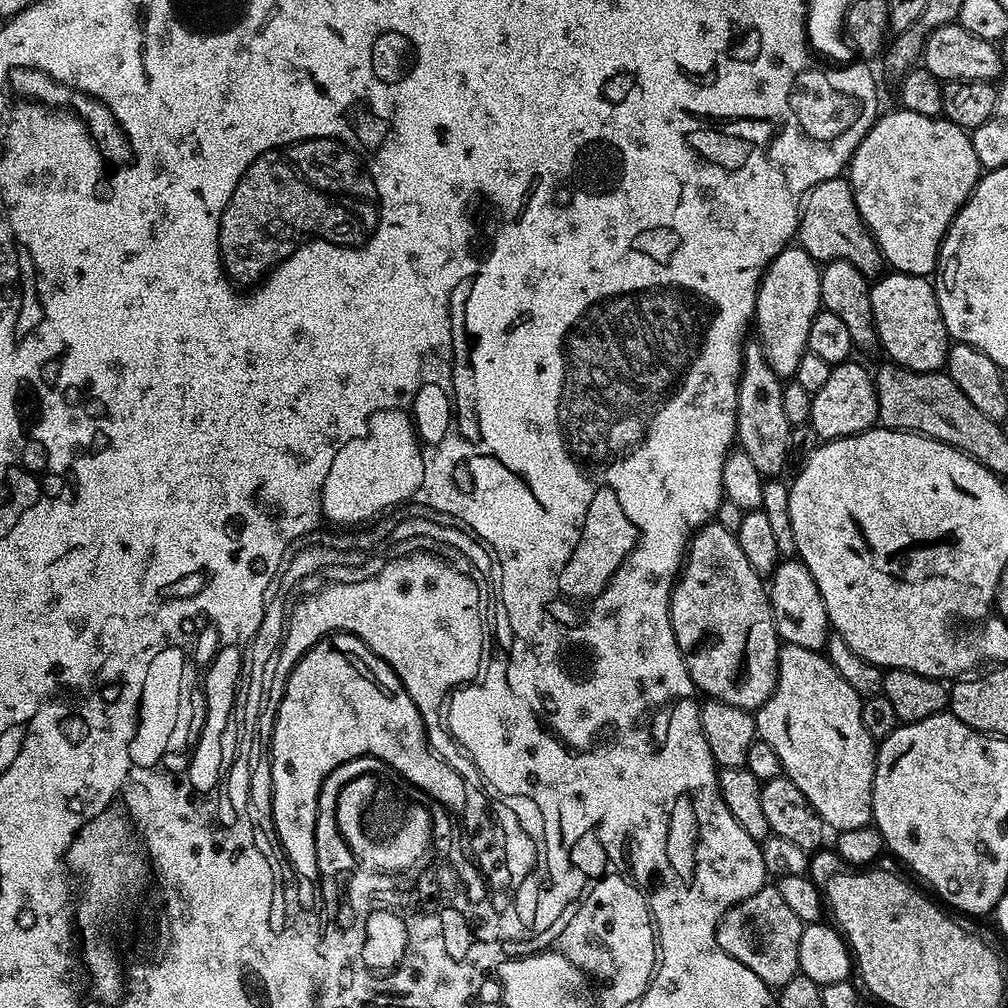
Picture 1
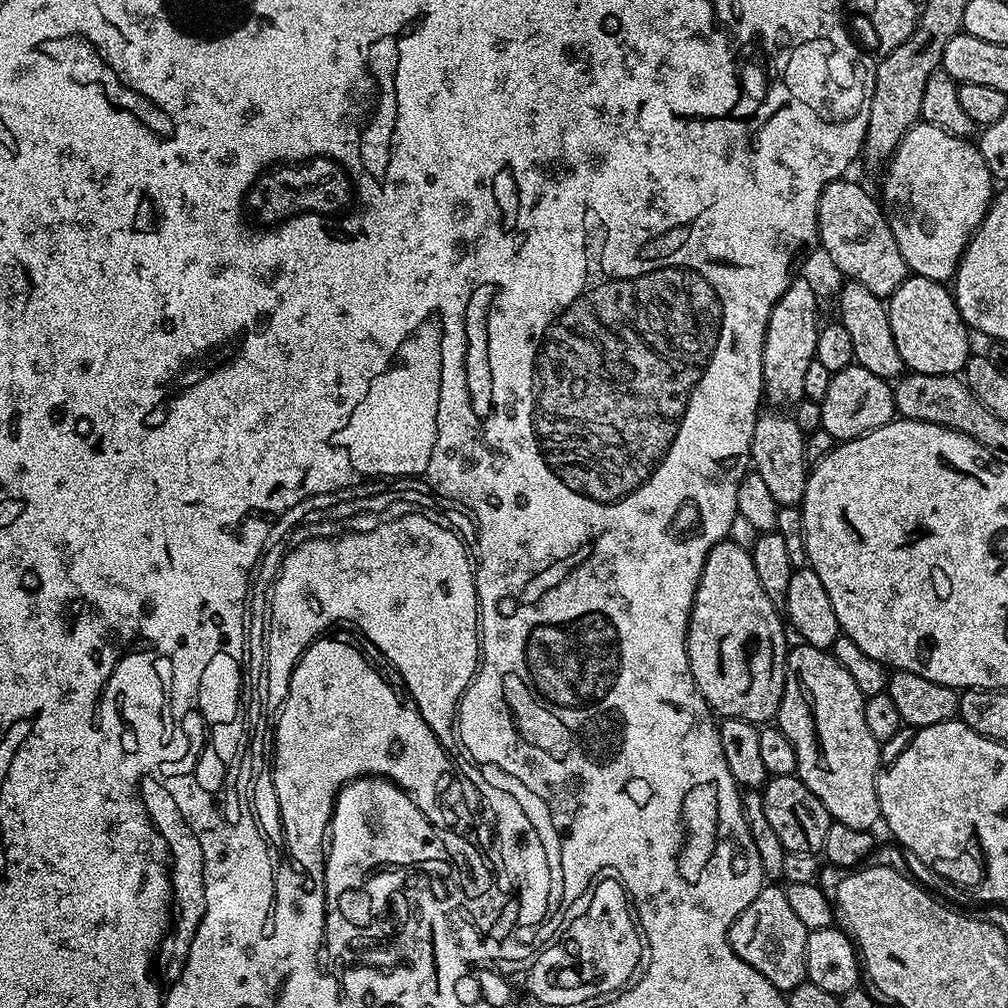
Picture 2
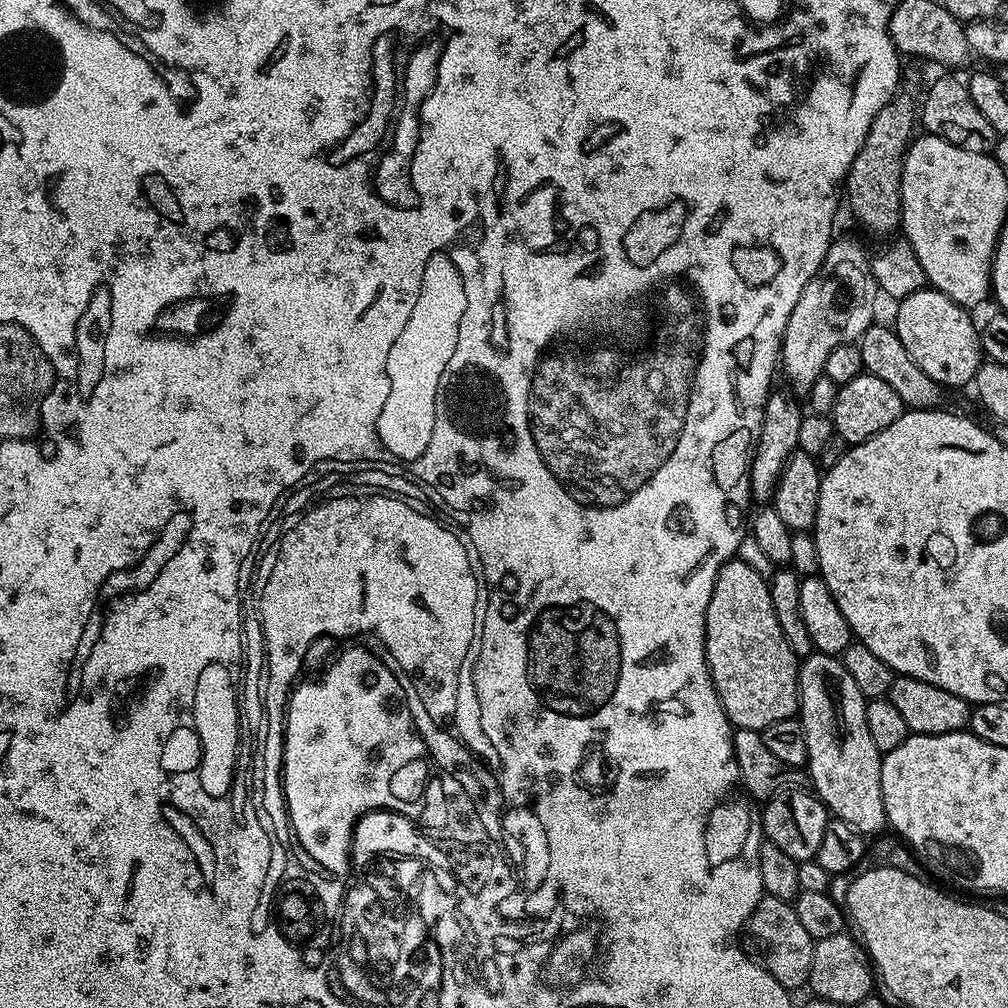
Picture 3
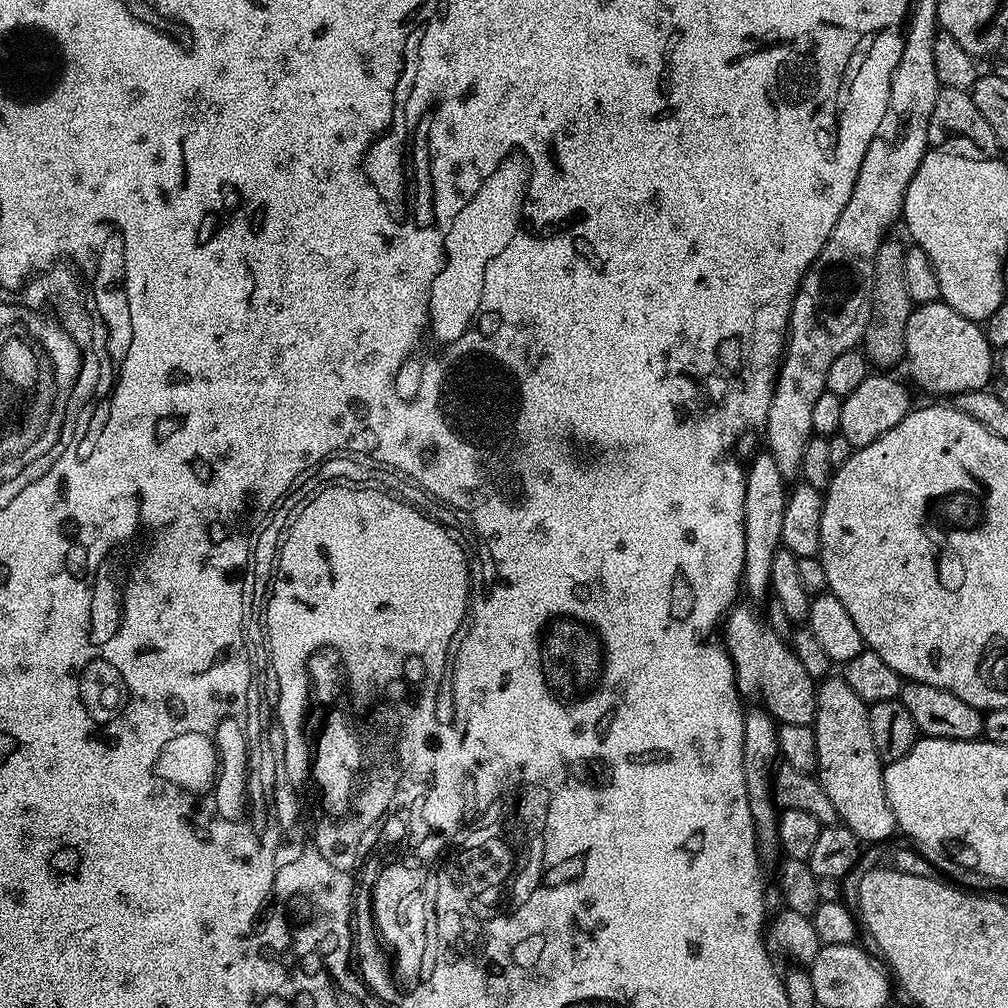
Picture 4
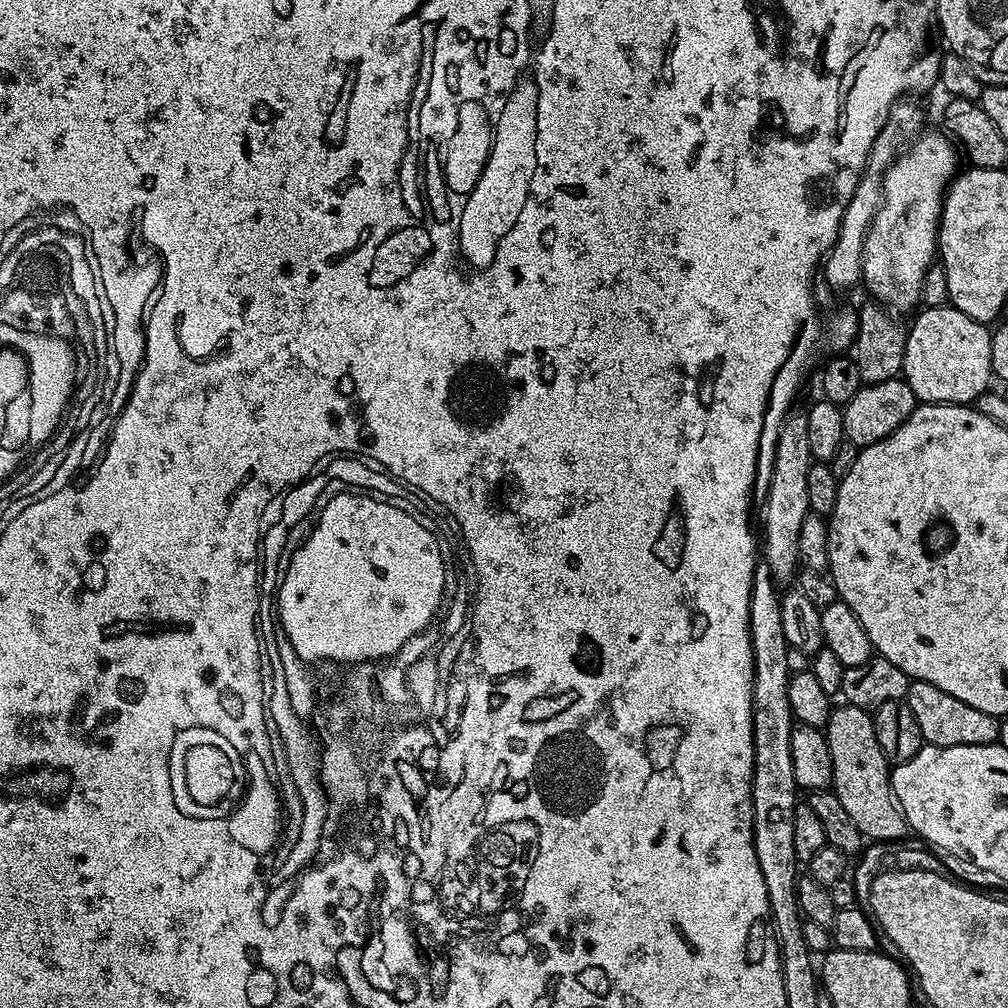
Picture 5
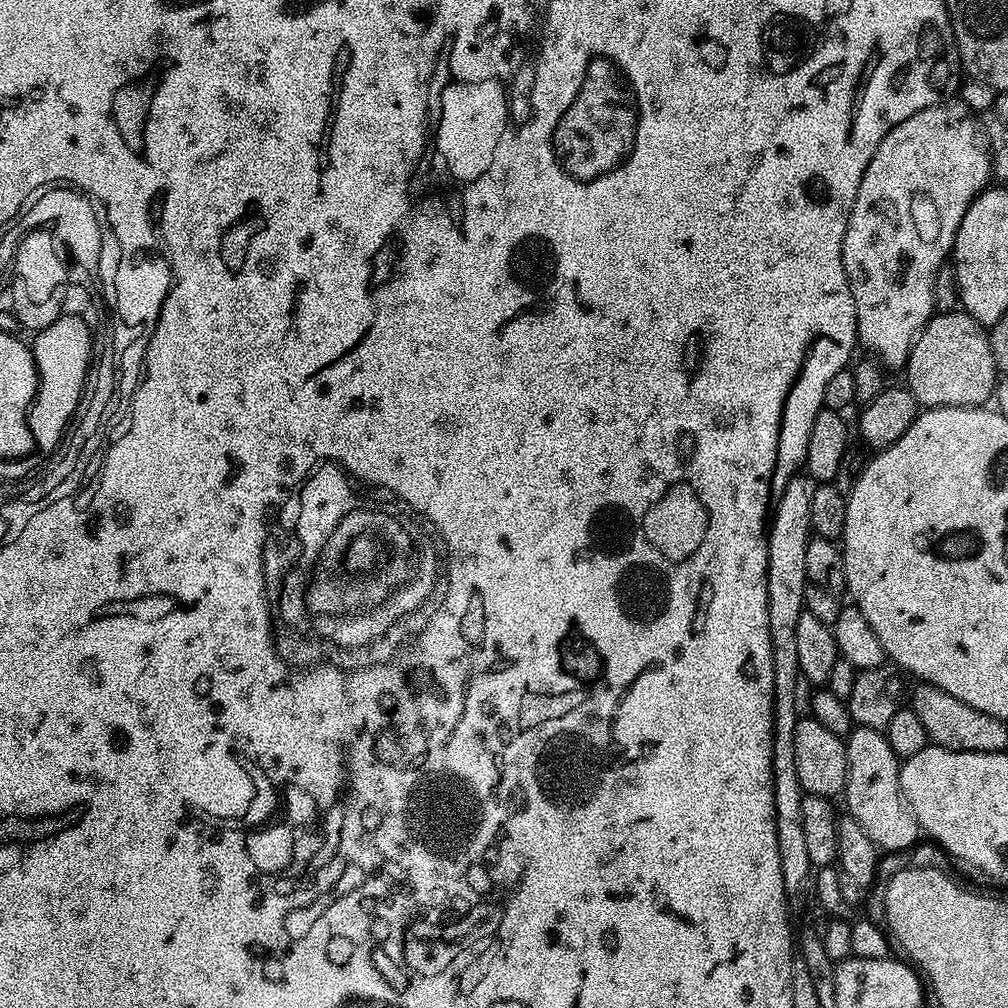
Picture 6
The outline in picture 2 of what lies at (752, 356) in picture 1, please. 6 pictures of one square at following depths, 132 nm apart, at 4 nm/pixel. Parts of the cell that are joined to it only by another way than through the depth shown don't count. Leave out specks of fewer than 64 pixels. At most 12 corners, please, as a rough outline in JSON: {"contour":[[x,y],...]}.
{"contour":[[791,415],[756,417],[750,464],[778,505],[799,505],[810,464]]}

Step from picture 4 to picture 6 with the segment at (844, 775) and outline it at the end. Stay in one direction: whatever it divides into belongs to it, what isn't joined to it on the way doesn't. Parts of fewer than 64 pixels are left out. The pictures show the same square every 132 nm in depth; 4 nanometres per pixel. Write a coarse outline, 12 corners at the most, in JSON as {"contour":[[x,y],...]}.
{"contour":[[878,728],[846,738],[847,815],[876,847],[916,847],[901,759]]}

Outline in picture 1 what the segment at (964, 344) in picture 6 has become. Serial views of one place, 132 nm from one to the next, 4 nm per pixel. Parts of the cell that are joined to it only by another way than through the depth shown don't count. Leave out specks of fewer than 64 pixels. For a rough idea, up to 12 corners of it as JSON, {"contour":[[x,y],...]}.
{"contour":[[895,270],[868,290],[891,363],[941,371],[950,337],[933,281]]}

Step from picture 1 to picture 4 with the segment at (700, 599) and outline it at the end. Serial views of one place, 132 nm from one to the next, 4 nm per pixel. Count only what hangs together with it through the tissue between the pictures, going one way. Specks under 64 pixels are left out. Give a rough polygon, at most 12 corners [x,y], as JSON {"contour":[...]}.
{"contour":[[752,608],[727,613],[741,697],[811,725],[817,681]]}

